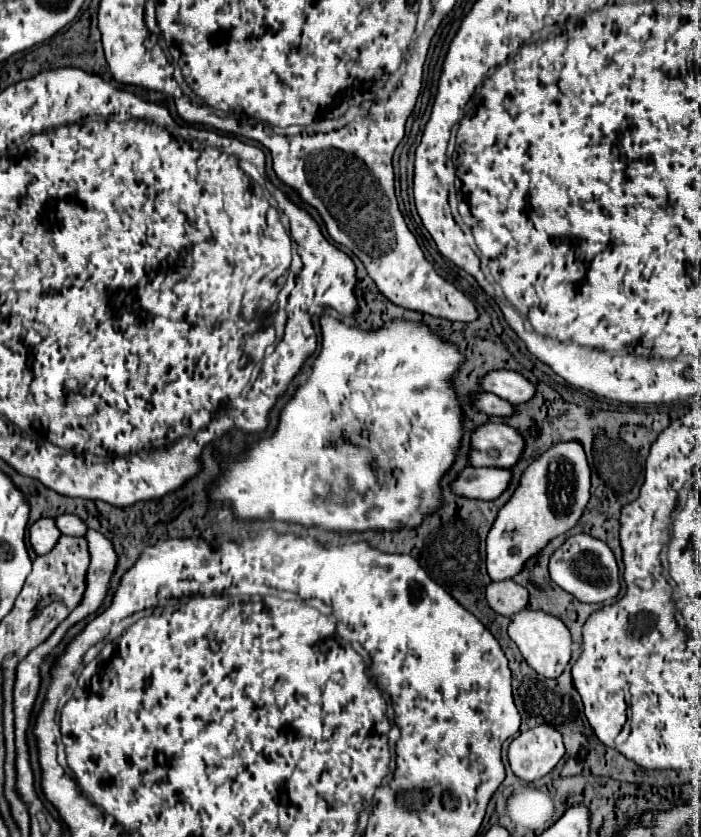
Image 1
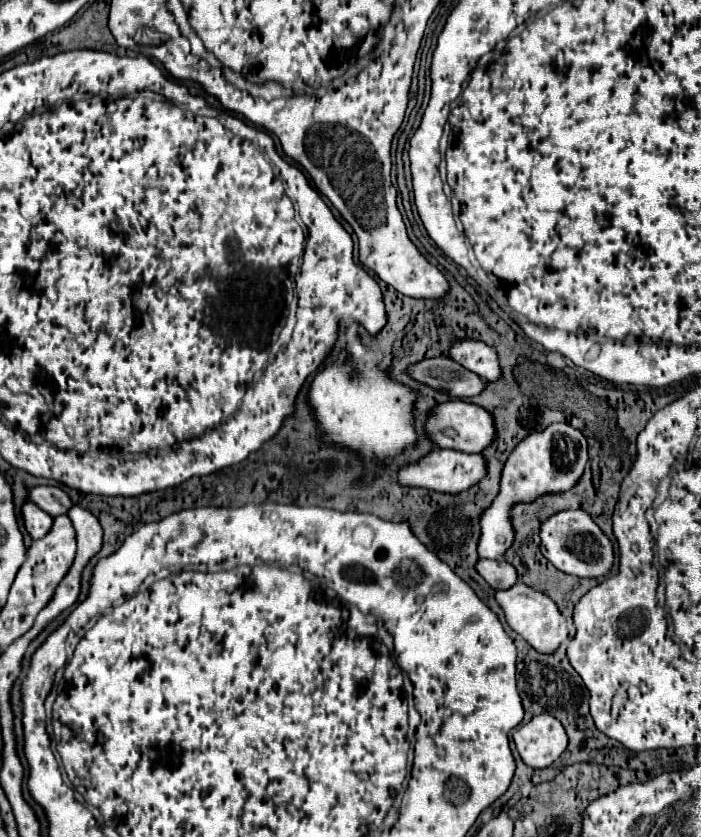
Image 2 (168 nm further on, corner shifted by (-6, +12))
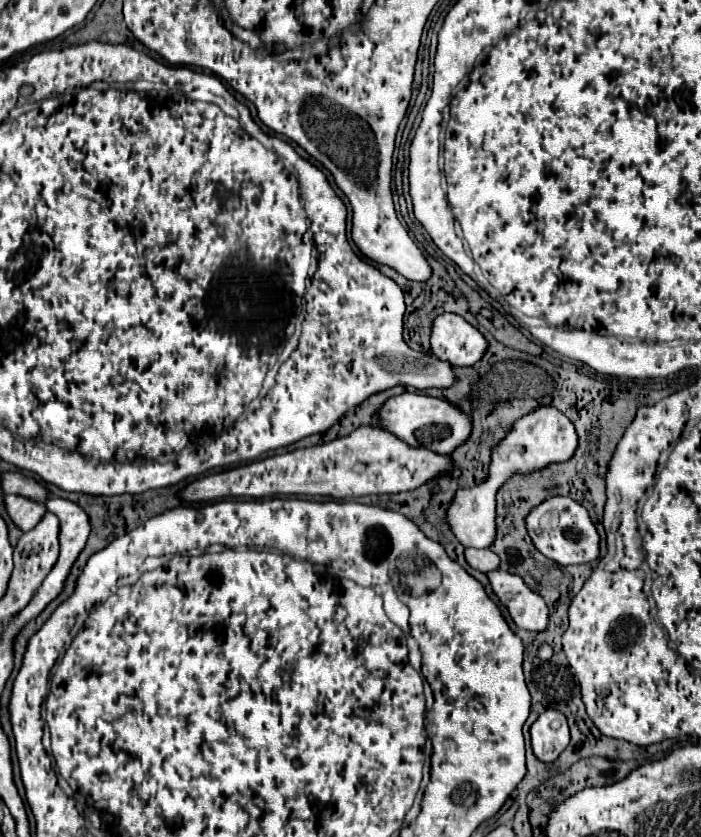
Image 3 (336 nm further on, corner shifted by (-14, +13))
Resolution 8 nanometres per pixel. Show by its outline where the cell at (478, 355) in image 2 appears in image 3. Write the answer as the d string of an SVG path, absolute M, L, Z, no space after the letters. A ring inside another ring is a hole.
M454 313L436 317L430 345L438 359L450 361L454 367L470 367L488 351L488 341L484 335Z

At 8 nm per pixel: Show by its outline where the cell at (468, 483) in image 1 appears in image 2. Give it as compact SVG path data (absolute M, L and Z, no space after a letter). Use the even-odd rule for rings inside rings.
M434 448L426 456L422 456L418 462L402 466L398 472L398 484L400 486L412 486L412 488L428 488L436 492L456 494L462 490L468 490L472 484L482 480L486 476L486 462L480 454L464 454L456 450L440 450Z

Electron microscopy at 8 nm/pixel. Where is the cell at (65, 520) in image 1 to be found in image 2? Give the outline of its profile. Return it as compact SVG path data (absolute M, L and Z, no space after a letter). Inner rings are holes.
M32 486L28 490L28 500L40 506L50 516L66 514L68 508L72 506L72 500L68 498L68 494L58 486Z

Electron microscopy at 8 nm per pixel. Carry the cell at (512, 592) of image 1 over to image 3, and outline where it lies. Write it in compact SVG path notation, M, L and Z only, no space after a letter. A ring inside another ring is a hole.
M466 549L466 561L484 573L500 569L500 557L490 549Z

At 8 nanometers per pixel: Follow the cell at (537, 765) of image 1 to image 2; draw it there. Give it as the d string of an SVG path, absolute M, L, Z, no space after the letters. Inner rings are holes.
M538 714L514 734L522 760L532 768L548 768L568 744L568 736L560 720L550 714Z

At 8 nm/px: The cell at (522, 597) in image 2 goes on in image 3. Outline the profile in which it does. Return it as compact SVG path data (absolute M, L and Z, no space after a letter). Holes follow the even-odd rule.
M490 571L488 579L492 583L492 591L498 595L500 603L508 607L518 629L536 633L548 629L550 607L538 593L530 591L522 577L506 571Z

